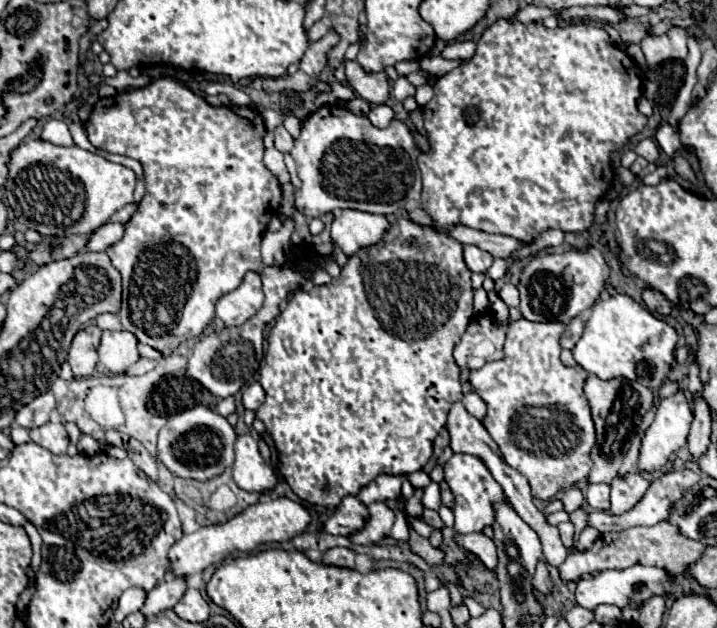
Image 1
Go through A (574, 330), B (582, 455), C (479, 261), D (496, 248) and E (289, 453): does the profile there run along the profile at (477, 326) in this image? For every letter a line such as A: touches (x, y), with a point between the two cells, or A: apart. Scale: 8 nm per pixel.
A: apart
B: touches (503, 344)
C: apart
D: apart
E: touches (459, 341)

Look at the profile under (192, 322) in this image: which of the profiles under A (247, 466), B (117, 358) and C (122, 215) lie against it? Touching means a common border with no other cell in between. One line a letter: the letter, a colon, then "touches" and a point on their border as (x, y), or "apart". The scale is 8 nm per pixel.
A: apart
B: touches (132, 334)
C: touches (132, 215)

